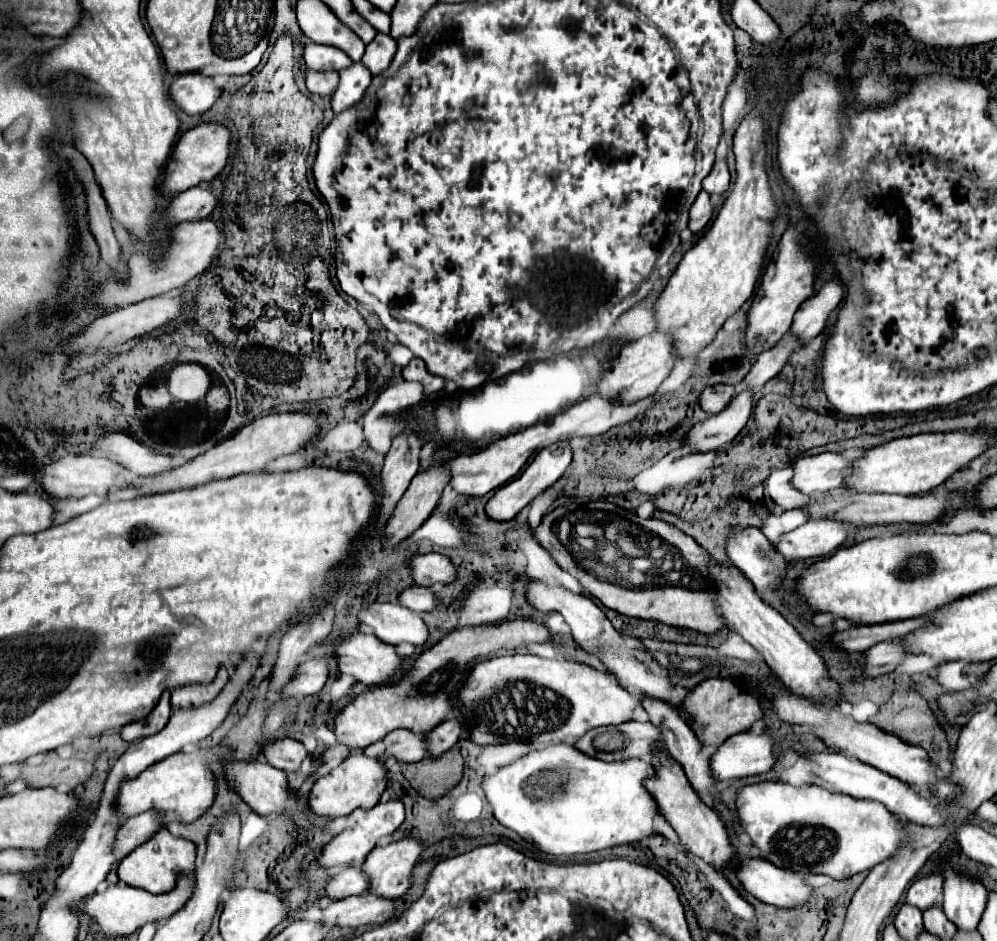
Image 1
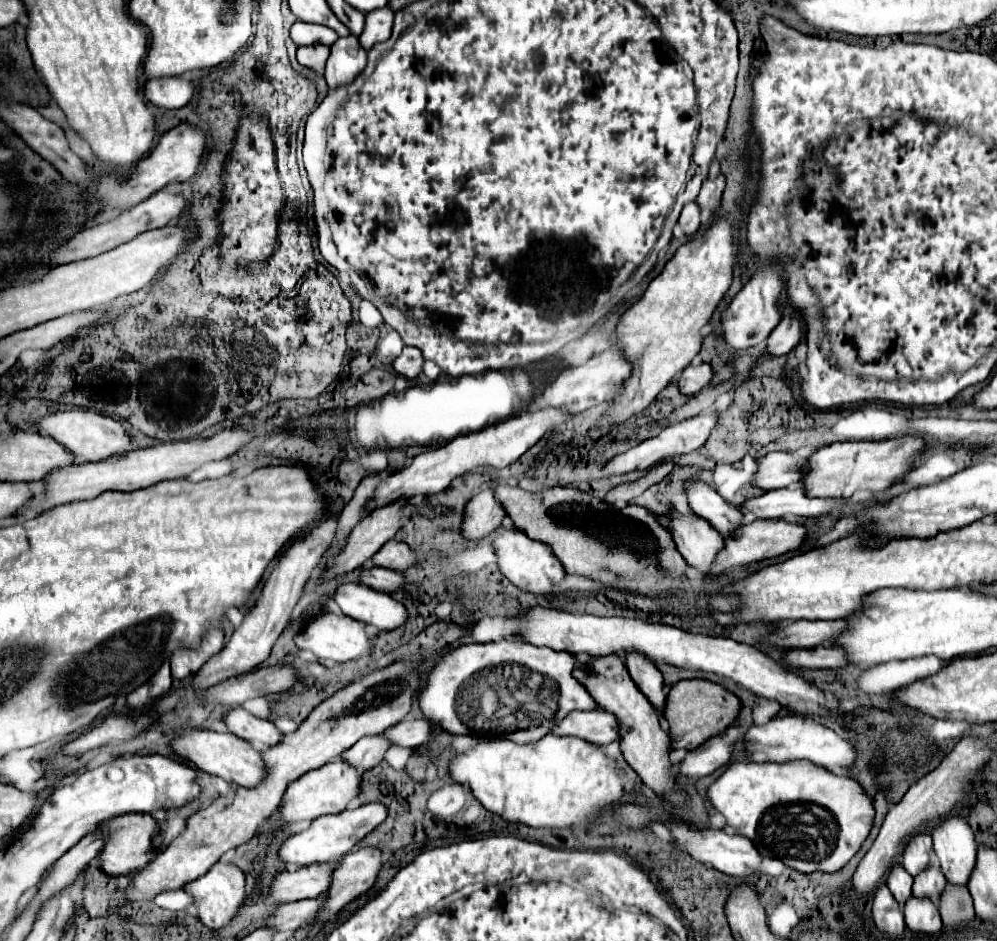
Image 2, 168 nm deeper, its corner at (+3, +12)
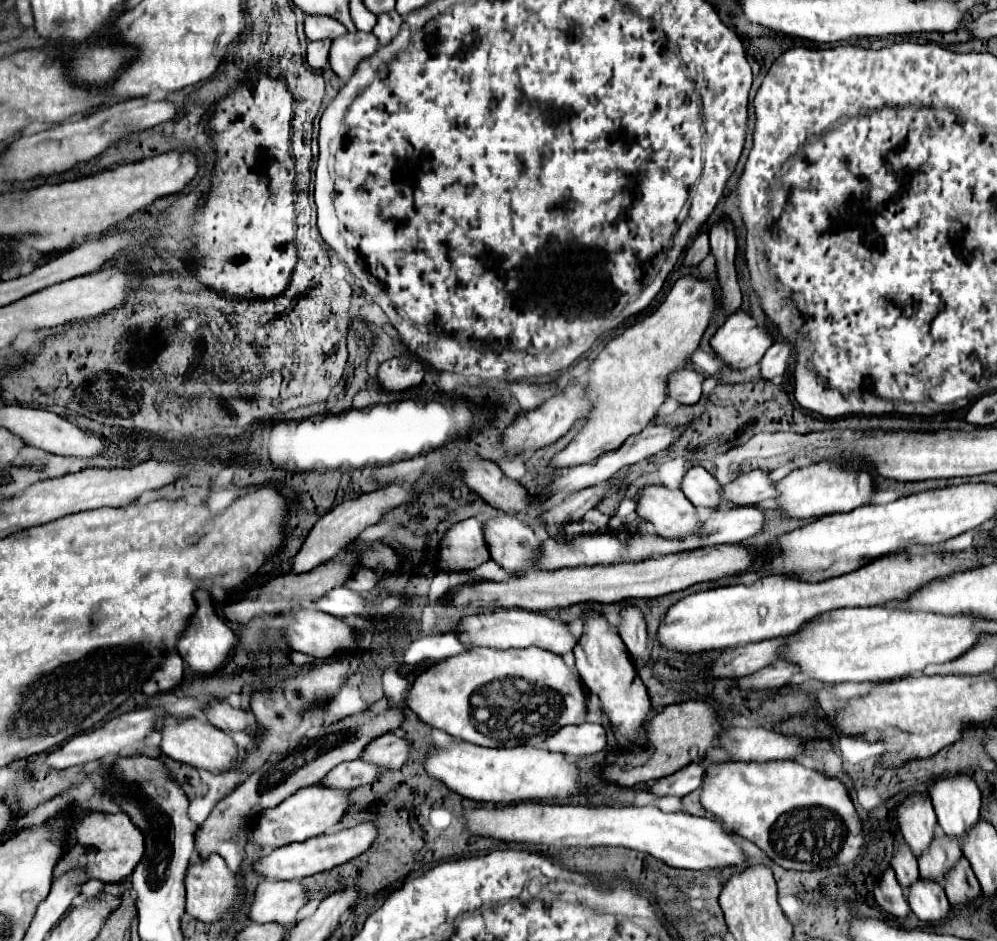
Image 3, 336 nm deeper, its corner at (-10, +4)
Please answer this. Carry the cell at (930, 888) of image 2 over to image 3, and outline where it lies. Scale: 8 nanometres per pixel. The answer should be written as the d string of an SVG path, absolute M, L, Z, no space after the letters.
M938 829L930 847L918 859L920 877L942 881L944 873L950 867L954 867L954 863L960 857L962 857L962 851L960 851L960 843L956 843L956 837L948 837Z

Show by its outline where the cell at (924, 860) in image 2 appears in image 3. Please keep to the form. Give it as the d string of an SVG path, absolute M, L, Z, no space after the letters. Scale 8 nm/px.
M912 793L904 797L896 807L896 817L898 817L898 827L902 831L904 841L910 845L910 849L918 857L934 837L936 815L928 795Z

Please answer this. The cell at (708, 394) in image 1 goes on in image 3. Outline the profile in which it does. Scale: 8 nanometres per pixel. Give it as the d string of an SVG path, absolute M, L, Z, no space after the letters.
M680 369L668 377L668 397L684 405L694 405L702 397L704 377L694 369Z

